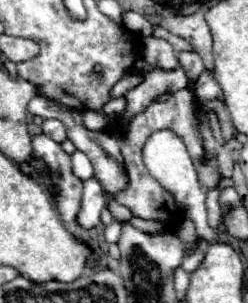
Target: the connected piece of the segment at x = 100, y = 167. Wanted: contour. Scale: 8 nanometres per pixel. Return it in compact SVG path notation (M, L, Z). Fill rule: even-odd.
M34 97L30 103L28 103L28 111L32 115L38 115L42 119L58 119L66 125L66 131L68 131L68 139L74 143L74 147L82 153L88 155L88 159L92 161L94 165L94 177L100 181L100 185L104 187L106 193L116 193L120 189L124 189L128 185L128 177L126 177L126 171L124 171L124 159L122 159L122 153L120 153L120 139L112 137L108 131L88 131L84 125L82 125L82 113L76 111L76 109L70 109L70 107L64 107L62 103L56 103L52 99L44 99L44 97Z

